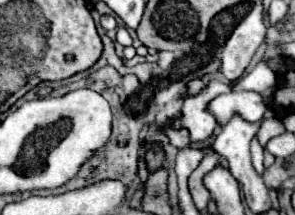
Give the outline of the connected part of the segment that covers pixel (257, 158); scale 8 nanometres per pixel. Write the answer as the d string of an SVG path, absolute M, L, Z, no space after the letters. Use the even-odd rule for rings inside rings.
M256 139L252 141L252 165L260 175L264 173L264 147Z

